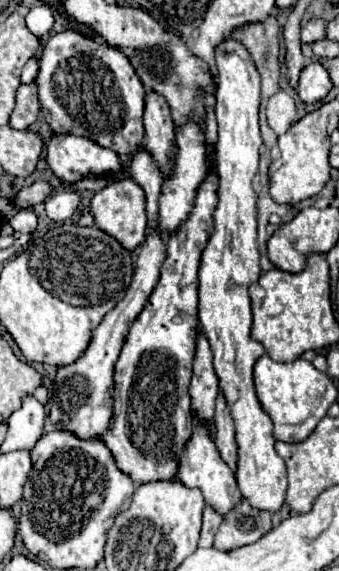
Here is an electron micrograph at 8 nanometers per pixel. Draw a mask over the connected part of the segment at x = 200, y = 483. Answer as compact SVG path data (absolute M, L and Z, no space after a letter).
M196 416L192 418L192 436L188 438L188 442L186 442L184 450L182 450L176 478L182 484L186 484L188 488L200 488L202 494L204 494L204 500L210 504L210 506L208 504L204 506L204 522L202 522L202 534L200 534L200 542L198 542L200 548L210 548L212 540L214 540L214 534L216 534L216 530L218 530L218 526L220 526L220 522L224 518L222 514L230 512L230 508L234 508L238 504L242 494L238 492L234 472L230 472L228 464L220 458L220 452L214 446L214 438L212 438L208 426Z

